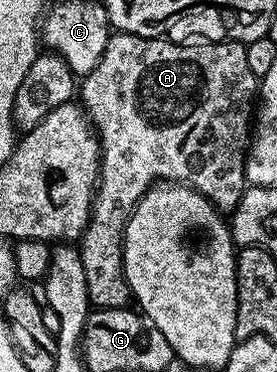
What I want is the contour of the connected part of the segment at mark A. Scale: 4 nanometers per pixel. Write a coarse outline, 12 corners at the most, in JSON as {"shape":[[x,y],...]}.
{"shape":[[111,32],[80,81],[102,168],[91,306],[131,300],[151,185],[233,211],[260,79],[241,41]]}

